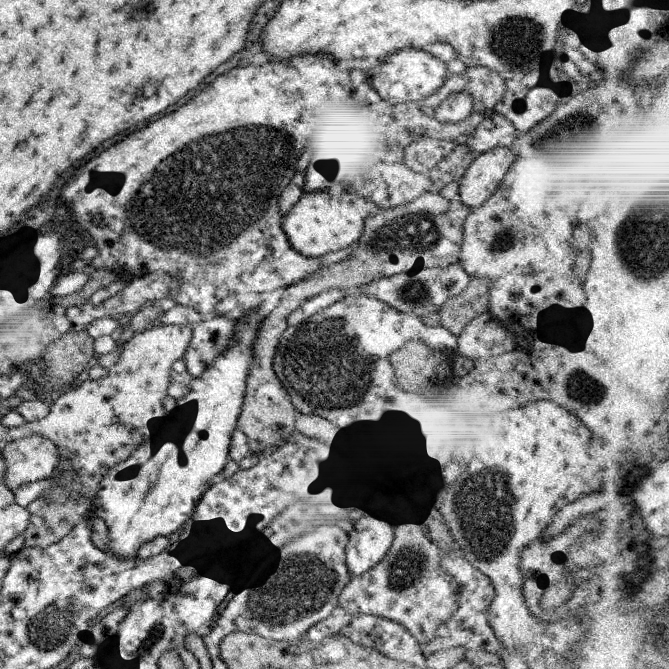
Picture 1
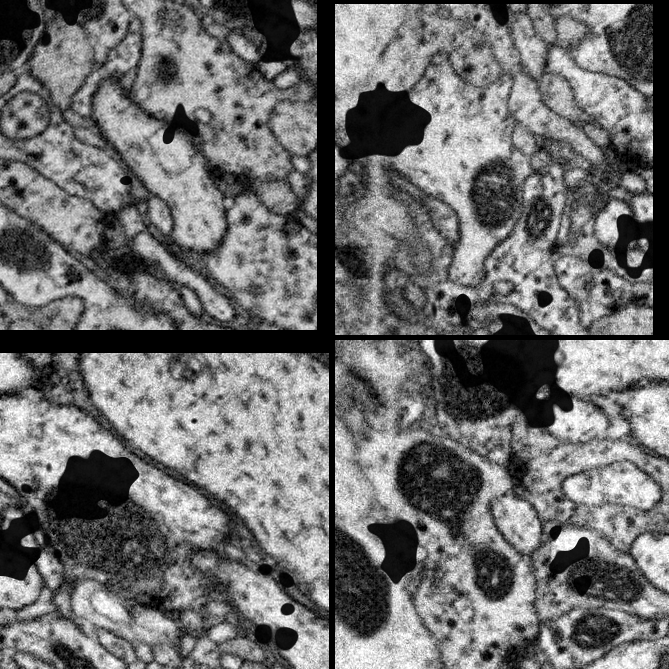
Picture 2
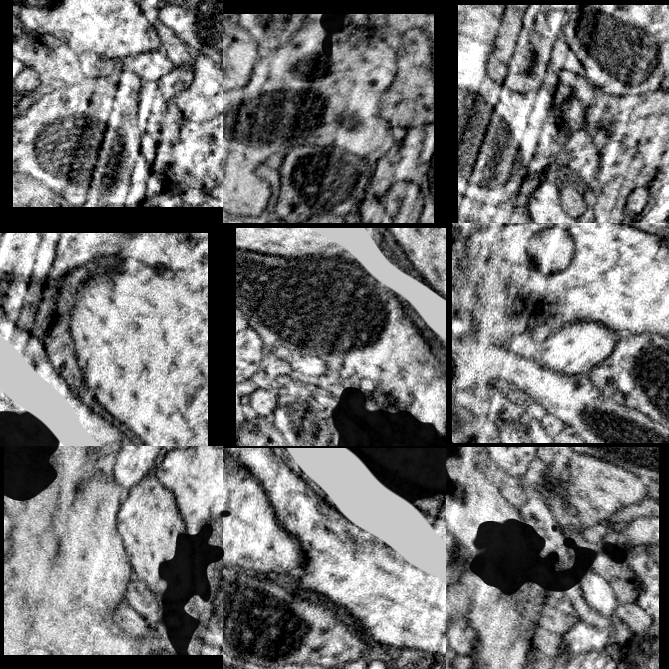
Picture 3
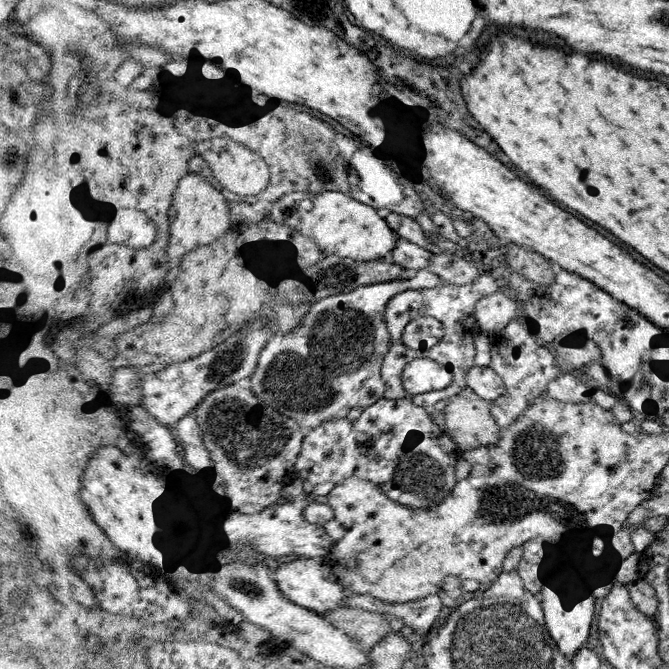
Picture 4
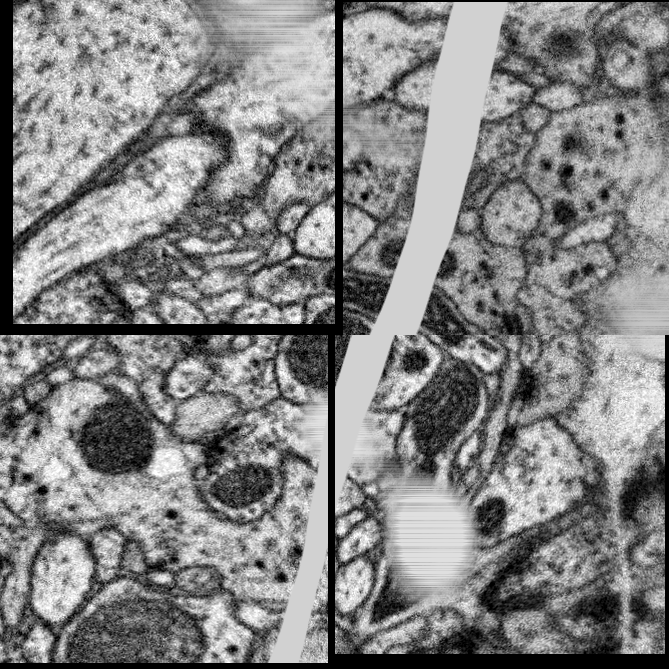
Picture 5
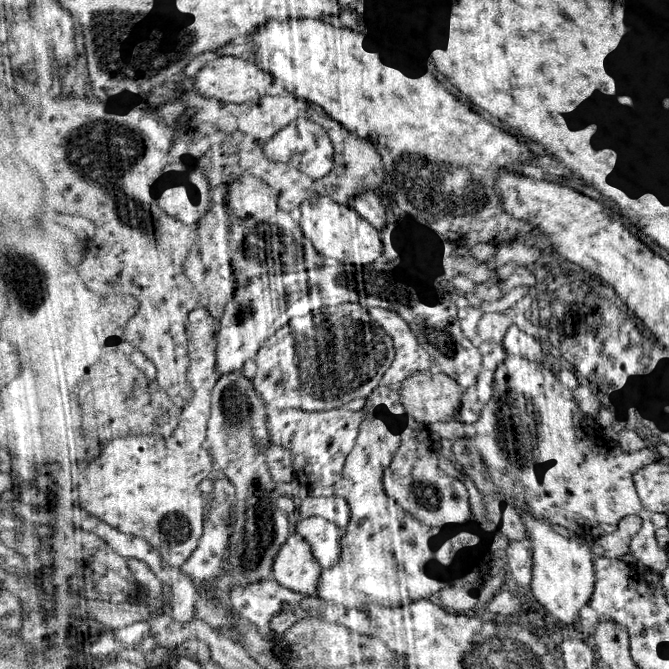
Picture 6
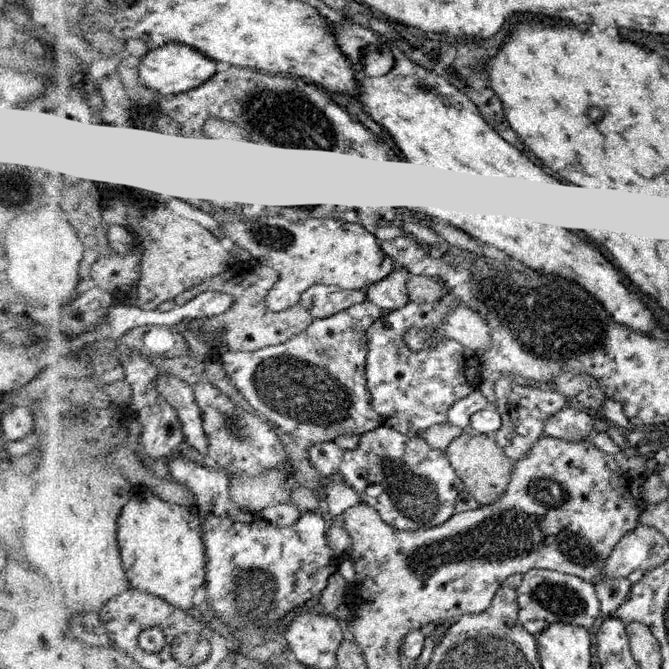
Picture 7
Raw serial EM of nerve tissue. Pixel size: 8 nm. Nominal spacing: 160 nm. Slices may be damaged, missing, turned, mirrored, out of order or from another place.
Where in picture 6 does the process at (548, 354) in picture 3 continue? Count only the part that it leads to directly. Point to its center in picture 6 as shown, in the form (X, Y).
(233, 78)

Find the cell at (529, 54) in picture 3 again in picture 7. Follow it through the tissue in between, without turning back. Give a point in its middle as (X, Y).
(276, 487)

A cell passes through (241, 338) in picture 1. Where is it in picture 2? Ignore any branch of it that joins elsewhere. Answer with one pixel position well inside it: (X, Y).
(169, 162)

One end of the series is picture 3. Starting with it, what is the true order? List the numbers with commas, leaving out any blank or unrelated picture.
3, 7, 4, 5, 6, 2, 1

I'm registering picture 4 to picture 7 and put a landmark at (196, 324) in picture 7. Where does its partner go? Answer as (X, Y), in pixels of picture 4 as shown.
(199, 313)

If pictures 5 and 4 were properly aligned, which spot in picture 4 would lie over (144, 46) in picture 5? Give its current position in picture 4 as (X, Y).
(512, 90)

